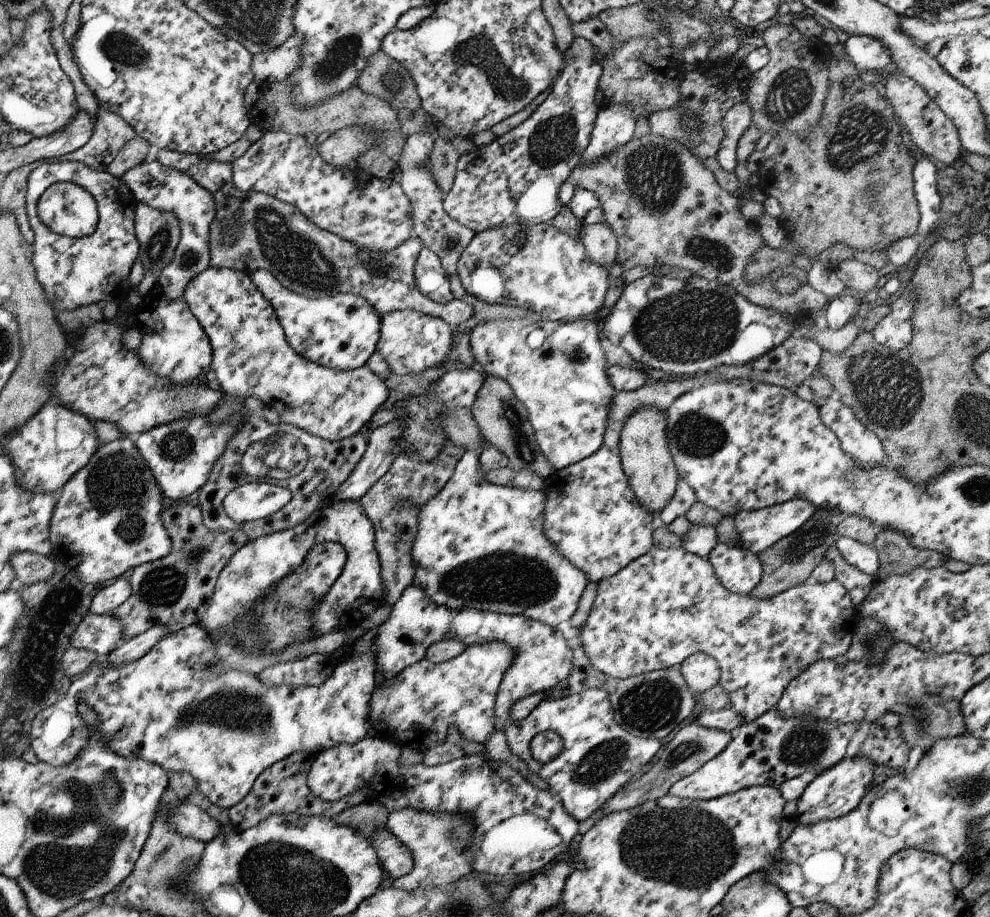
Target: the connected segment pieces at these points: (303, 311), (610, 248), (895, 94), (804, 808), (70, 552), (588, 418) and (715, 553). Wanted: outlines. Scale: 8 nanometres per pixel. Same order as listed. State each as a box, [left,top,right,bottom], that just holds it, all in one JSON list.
[[250,270,382,371],[580,222,618,272],[884,71,964,165],[797,756,877,824],[50,436,172,584],[469,318,616,470],[706,542,763,595]]

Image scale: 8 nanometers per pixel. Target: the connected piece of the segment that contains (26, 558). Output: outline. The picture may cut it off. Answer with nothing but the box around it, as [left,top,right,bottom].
[11,552,54,585]

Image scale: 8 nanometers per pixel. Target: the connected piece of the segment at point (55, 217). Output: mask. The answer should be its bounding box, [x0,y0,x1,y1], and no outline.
[38,181,99,239]

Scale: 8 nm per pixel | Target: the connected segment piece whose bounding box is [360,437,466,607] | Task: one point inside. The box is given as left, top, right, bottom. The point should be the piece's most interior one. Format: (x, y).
(411, 478)

